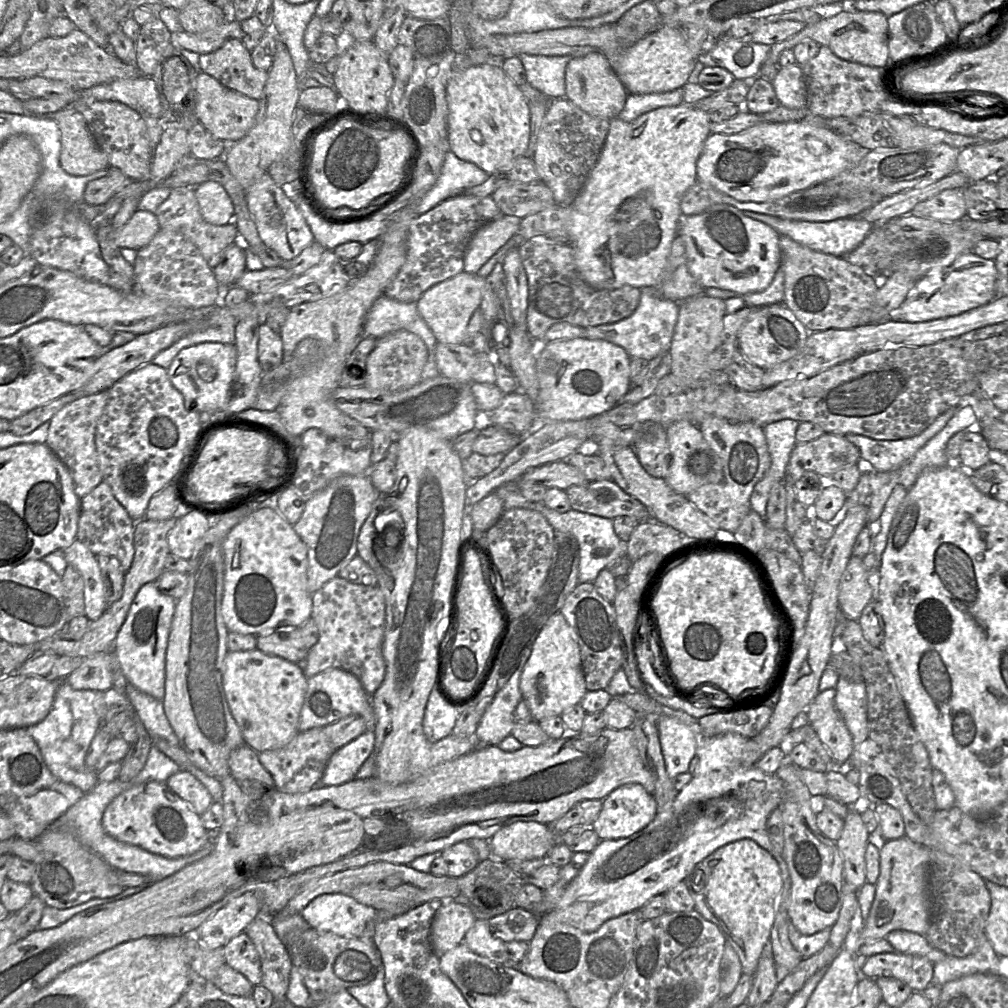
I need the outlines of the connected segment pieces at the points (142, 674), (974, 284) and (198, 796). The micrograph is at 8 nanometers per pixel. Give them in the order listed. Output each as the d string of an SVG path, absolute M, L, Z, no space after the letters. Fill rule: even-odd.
M157 580L143 585L131 604L112 649L127 682L161 701L165 696L166 651L176 601L160 592Z
M966 252L958 256L949 266L931 271L918 279L901 306L890 312L890 319L925 322L959 315L994 300L997 297L996 280L997 269L994 260Z
M180 770L170 776L166 784L199 815L203 814L214 802L207 788L186 770Z

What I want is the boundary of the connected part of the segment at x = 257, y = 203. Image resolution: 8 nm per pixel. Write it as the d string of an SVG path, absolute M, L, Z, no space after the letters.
M266 172L245 191L248 209L256 224L261 240L273 249L283 261L297 257L315 241L310 227L281 186Z

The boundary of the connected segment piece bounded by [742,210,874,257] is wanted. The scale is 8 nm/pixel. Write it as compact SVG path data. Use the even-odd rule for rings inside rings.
M749 210L742 211L742 213L767 224L780 235L786 235L810 249L840 257L859 246L874 226L860 217L844 217L831 221L809 222L782 219L776 216L757 214Z

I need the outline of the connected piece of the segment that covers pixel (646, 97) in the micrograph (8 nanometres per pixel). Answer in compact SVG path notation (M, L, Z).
M682 88L665 93L628 94L624 108L617 117L630 122L655 109L679 106L682 103L684 103Z

